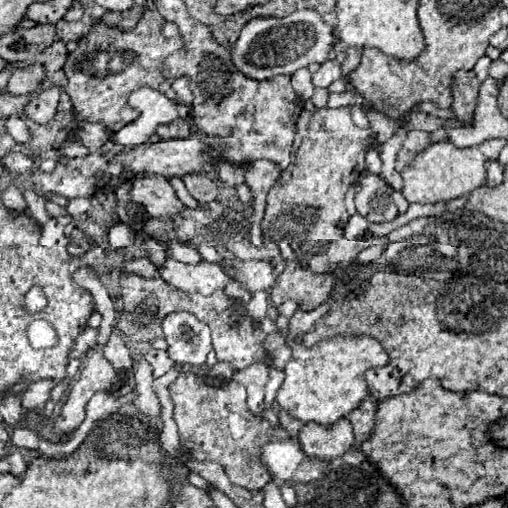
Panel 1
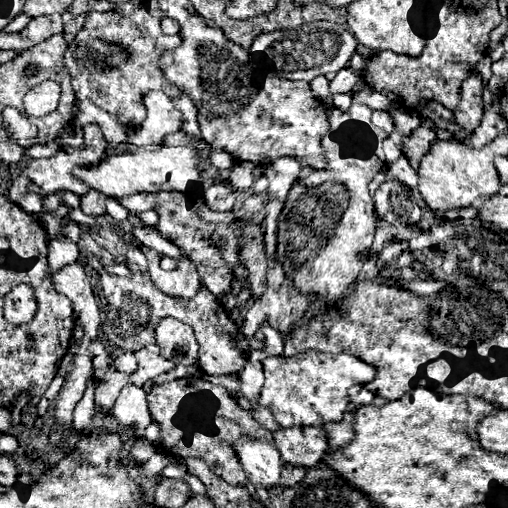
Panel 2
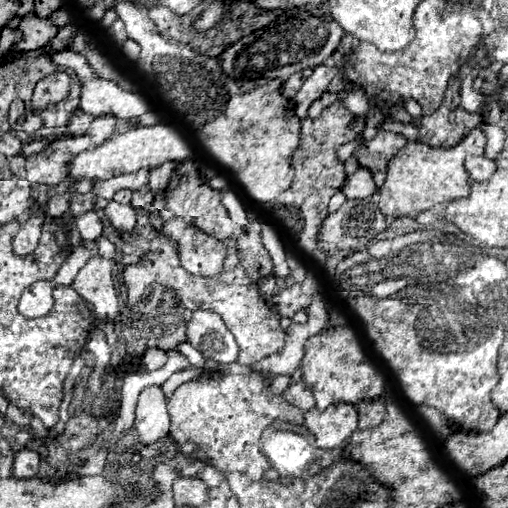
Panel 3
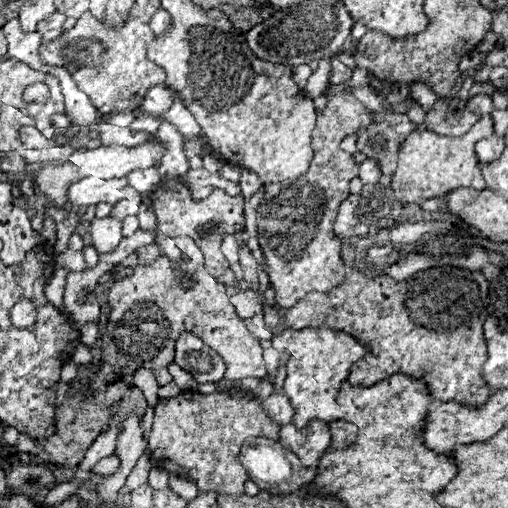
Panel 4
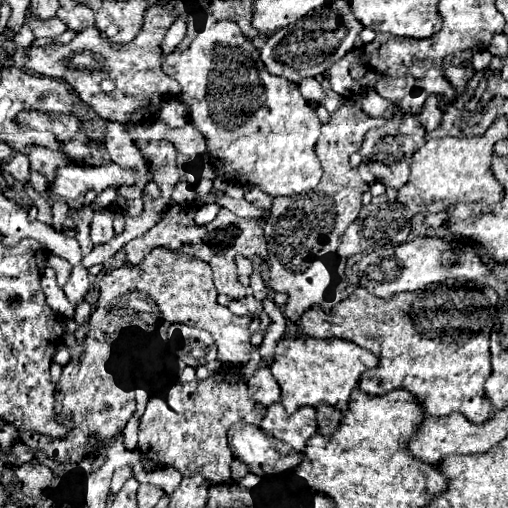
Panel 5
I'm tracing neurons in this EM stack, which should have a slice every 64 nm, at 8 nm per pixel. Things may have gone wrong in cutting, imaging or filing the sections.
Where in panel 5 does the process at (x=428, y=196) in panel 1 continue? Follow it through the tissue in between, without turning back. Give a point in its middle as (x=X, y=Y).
(x=444, y=172)

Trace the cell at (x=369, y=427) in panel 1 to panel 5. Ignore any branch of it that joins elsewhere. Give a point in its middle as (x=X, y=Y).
(x=329, y=419)

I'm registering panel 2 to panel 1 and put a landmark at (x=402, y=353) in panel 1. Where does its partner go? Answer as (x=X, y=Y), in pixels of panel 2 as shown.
(x=391, y=365)

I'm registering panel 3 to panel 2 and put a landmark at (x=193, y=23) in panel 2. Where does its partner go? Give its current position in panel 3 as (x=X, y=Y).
(x=156, y=45)

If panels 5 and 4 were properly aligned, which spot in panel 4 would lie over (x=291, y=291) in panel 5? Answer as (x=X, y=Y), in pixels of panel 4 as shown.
(x=284, y=283)

